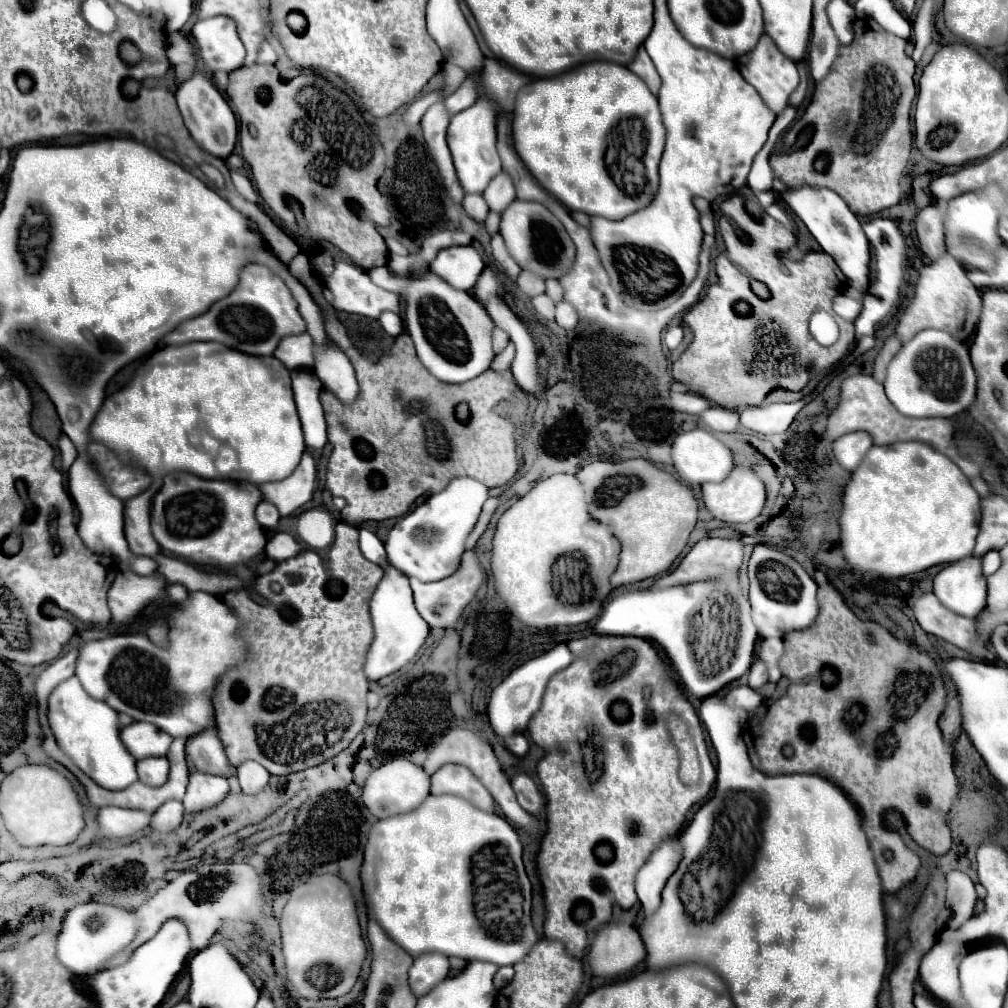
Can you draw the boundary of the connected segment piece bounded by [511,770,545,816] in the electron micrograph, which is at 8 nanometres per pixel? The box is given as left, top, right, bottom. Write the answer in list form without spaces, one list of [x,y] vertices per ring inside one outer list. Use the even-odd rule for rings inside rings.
[[[517,770],[513,776],[511,776],[511,786],[517,794],[517,800],[519,804],[533,816],[539,816],[543,810],[545,810],[545,798],[543,794],[539,792],[539,788],[535,786],[535,782],[521,770]]]

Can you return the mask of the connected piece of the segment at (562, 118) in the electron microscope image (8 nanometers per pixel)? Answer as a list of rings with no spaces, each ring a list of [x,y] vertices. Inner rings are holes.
[[[587,62],[559,76],[533,80],[517,94],[513,112],[515,150],[537,182],[571,212],[579,210],[589,216],[621,220],[647,206],[659,186],[665,126],[661,122],[657,96],[651,96],[639,76],[615,62]],[[632,116],[643,120],[649,140],[647,158],[643,158],[645,168],[649,168],[649,178],[641,198],[625,196],[609,176],[603,160],[607,134],[621,119]]]

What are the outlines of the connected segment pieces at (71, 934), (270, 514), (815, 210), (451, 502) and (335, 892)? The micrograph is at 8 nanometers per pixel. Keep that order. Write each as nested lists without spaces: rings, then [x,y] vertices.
[[[85,902],[71,908],[65,916],[63,930],[57,940],[57,958],[75,974],[95,974],[105,968],[105,962],[121,952],[137,934],[137,922],[133,910]]]
[[[262,500],[255,511],[256,519],[263,528],[267,530],[275,530],[279,524],[279,510],[268,501]]]
[[[811,186],[789,188],[781,194],[781,198],[805,222],[805,226],[815,236],[815,240],[821,244],[821,248],[837,262],[845,278],[851,280],[849,284],[865,292],[869,286],[869,262],[871,260],[869,244],[865,244],[867,236],[857,216],[845,204],[845,200],[829,188],[811,188]]]
[[[453,478],[441,492],[433,494],[411,514],[405,514],[389,532],[385,550],[395,568],[405,576],[435,582],[451,576],[465,552],[465,540],[479,520],[481,508],[489,498],[489,488],[475,478]]]
[[[335,874],[311,876],[293,888],[281,918],[281,940],[287,978],[303,998],[319,1000],[347,994],[355,986],[367,958],[355,898],[347,882]]]

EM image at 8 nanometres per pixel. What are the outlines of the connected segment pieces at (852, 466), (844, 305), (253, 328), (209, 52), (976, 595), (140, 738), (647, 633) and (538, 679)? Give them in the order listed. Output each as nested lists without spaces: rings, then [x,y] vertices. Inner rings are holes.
[[[851,432],[851,434],[845,434],[839,440],[835,440],[833,452],[835,452],[837,462],[845,470],[853,472],[853,470],[857,470],[857,466],[861,464],[863,456],[867,454],[867,450],[871,446],[873,446],[873,442],[867,432]]]
[[[839,294],[839,296],[833,298],[833,310],[835,310],[835,314],[841,316],[843,320],[847,320],[847,322],[853,322],[859,316],[861,308],[863,306],[861,306],[859,300],[853,300],[853,298],[845,296],[845,294]]]
[[[251,264],[243,268],[239,286],[227,298],[217,300],[205,316],[181,322],[175,330],[171,330],[171,334],[165,336],[165,344],[177,346],[193,340],[215,340],[245,354],[271,356],[281,338],[301,332],[305,332],[305,320],[301,318],[297,302],[285,282],[267,266]]]
[[[213,16],[199,20],[193,26],[191,36],[195,38],[199,58],[203,60],[203,66],[209,72],[223,70],[229,74],[243,66],[245,48],[243,42],[239,40],[233,18]]]
[[[965,558],[943,568],[933,580],[933,592],[955,614],[975,618],[985,608],[987,598],[981,558]]]
[[[133,722],[121,730],[127,750],[139,760],[149,756],[167,756],[173,738],[149,722]]]
[[[725,574],[723,578],[715,578],[715,582],[693,582],[687,586],[625,592],[625,594],[613,596],[611,602],[605,602],[601,616],[593,626],[593,632],[609,634],[609,636],[629,634],[639,638],[653,638],[665,648],[685,688],[697,698],[707,698],[719,692],[729,682],[741,678],[753,662],[757,628],[751,622],[749,602],[743,598],[741,592],[743,590],[741,590],[739,578],[731,574]],[[721,584],[737,584],[737,590],[729,592]],[[715,596],[717,596],[717,608],[719,610],[723,608],[723,612],[727,612],[727,618],[723,618],[721,612],[717,612],[717,618],[715,618],[713,612],[707,610],[713,606]],[[729,604],[731,604],[731,610],[729,610]],[[729,614],[733,614],[733,620],[729,620]],[[709,620],[717,620],[715,636],[711,634]]]
[[[557,644],[553,650],[547,654],[541,654],[539,658],[533,658],[525,662],[523,666],[515,668],[491,694],[489,706],[487,706],[487,716],[491,722],[491,728],[499,738],[507,738],[513,734],[523,734],[529,726],[529,720],[533,714],[541,708],[541,698],[545,692],[545,686],[553,674],[559,670],[567,668],[573,662],[573,654],[567,650],[567,644]]]

